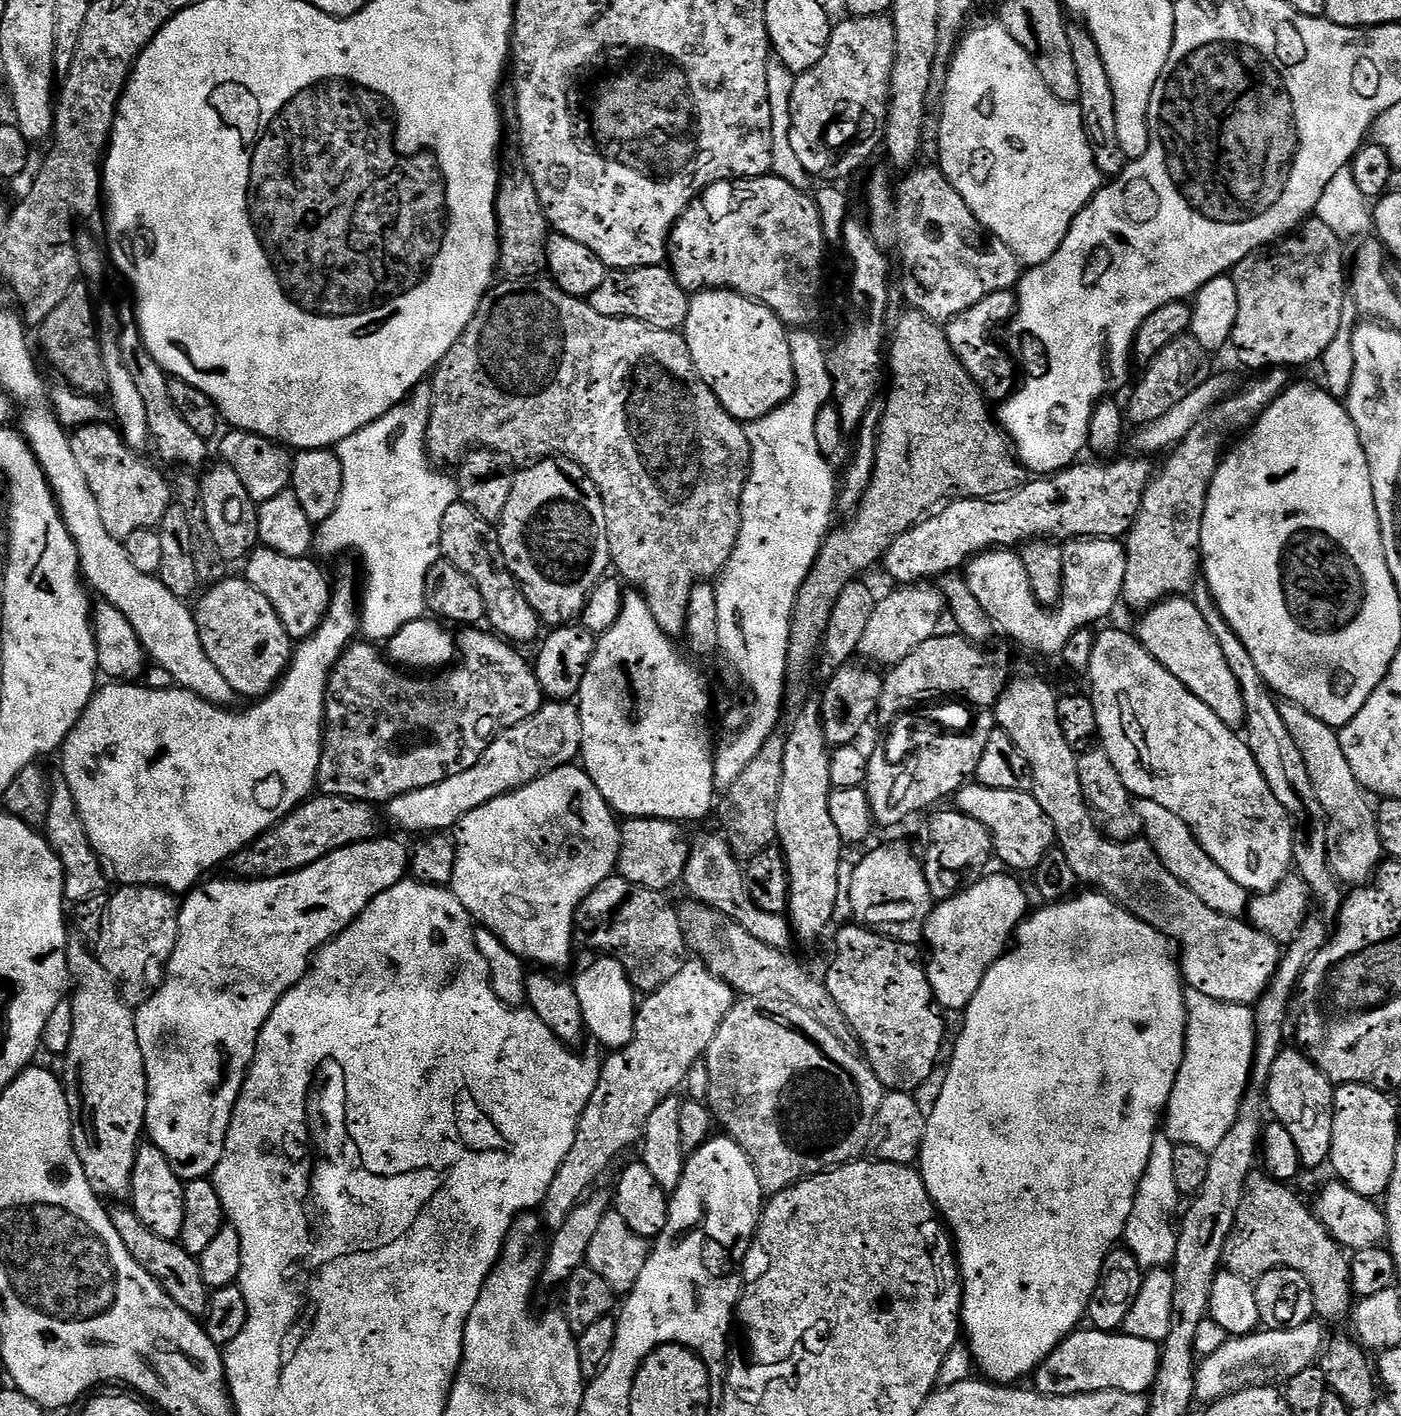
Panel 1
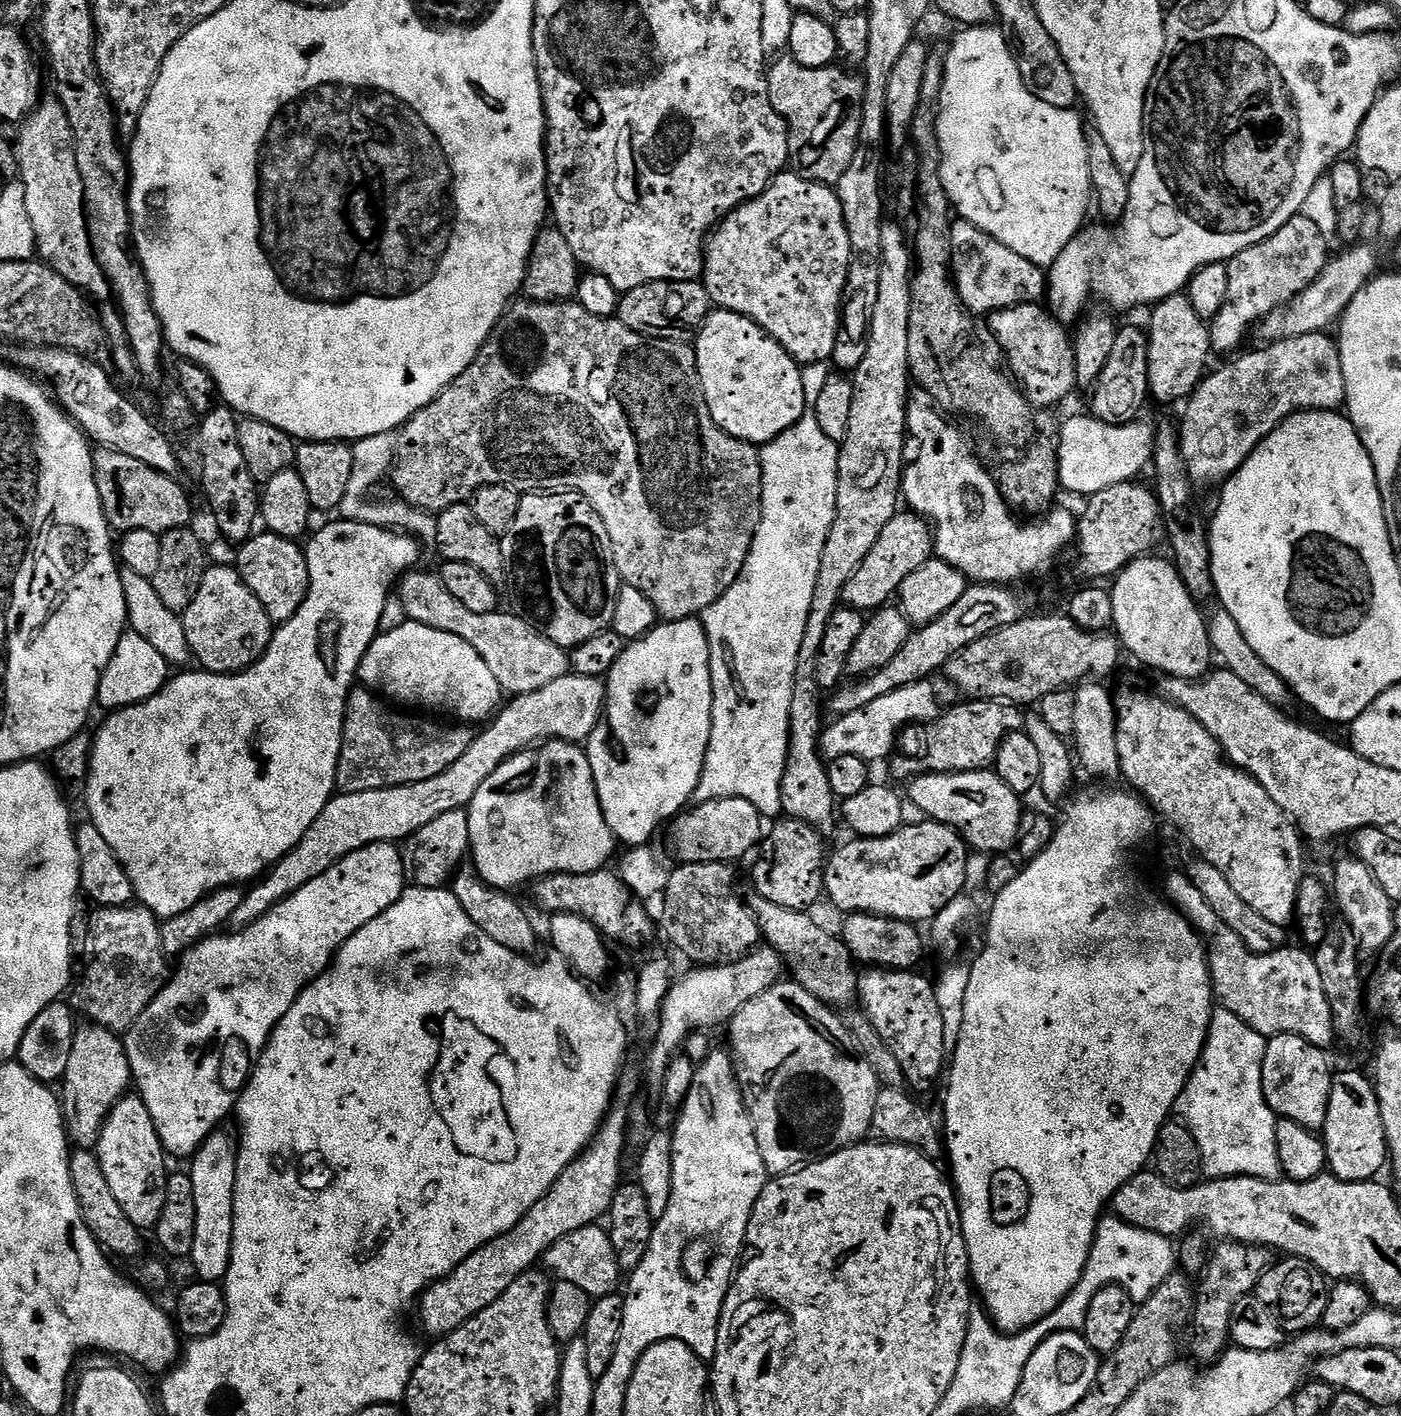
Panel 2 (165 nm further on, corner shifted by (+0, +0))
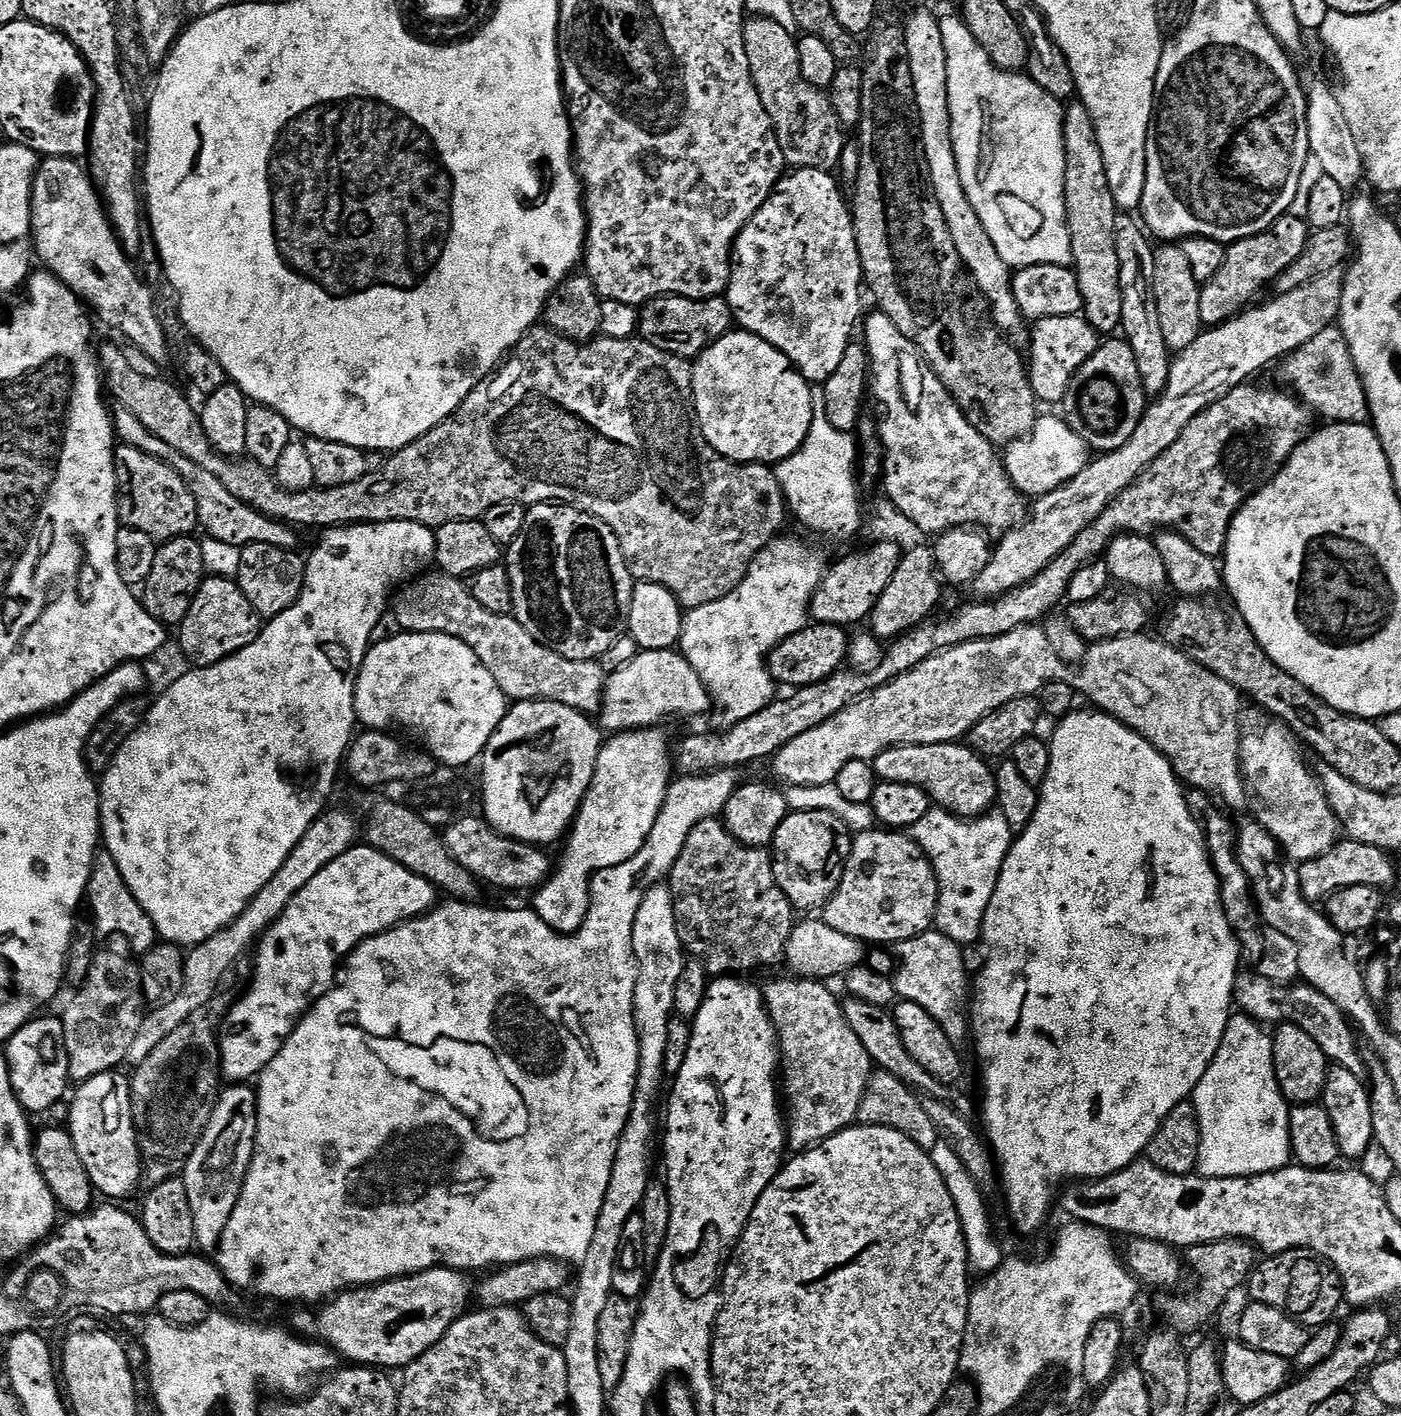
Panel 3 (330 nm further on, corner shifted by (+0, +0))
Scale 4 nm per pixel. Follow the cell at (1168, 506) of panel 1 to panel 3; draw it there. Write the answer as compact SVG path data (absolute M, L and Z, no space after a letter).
M1338 326L1322 330L1322 334L1310 338L1306 346L1294 350L1279 361L1281 385L1287 386L1317 417L1338 424L1369 423L1368 399L1364 389L1364 380L1354 366L1350 346L1344 337L1344 331Z

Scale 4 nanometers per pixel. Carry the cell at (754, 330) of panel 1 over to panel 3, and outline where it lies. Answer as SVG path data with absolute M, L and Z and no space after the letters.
M743 330L727 332L725 336L718 338L718 342L711 344L701 356L695 357L692 364L692 406L694 419L700 429L700 433L704 435L706 442L719 456L725 456L727 460L732 460L735 464L767 464L775 466L781 464L786 458L793 456L804 445L806 438L810 434L813 391L813 385L801 374L800 369L792 365L790 358L786 358L786 354L782 354L777 348L770 346L770 342L758 338L753 332Z

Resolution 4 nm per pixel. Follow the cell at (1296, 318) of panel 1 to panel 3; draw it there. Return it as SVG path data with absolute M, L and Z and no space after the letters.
M1289 214L1275 220L1262 234L1235 240L1233 244L1227 245L1218 274L1214 274L1214 278L1205 282L1200 290L1198 314L1201 325L1216 328L1225 320L1231 320L1245 311L1267 284L1268 287L1275 285L1279 276L1294 266L1294 262L1298 262L1302 250L1306 250L1309 235L1307 219Z

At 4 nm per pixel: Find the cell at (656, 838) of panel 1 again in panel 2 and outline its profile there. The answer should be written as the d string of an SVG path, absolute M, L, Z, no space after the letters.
M714 798L710 802L702 802L689 807L680 813L667 825L668 848L677 856L680 864L697 864L698 862L718 862L719 864L732 864L740 860L752 847L755 849L762 840L762 817L754 802L746 802L746 798Z

